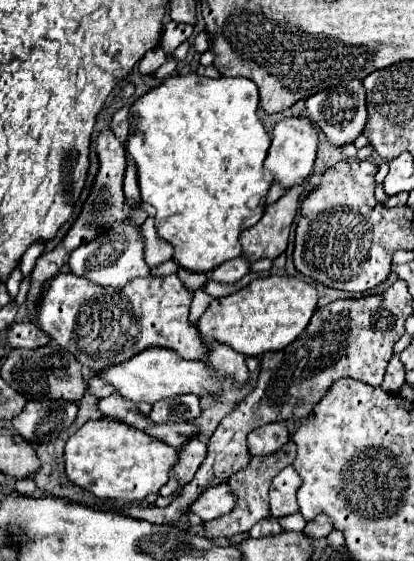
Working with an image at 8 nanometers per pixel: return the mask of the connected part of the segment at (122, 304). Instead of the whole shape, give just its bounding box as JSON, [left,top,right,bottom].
[34,274,210,370]

